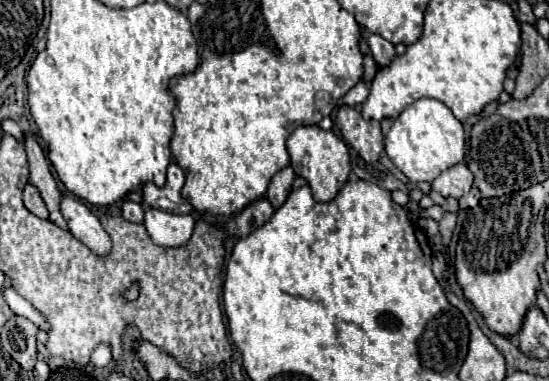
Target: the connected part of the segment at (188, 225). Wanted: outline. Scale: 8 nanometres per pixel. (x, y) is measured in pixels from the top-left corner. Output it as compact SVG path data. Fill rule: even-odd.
M148 208L144 216L144 226L158 246L186 246L194 230L194 216L170 214L158 208Z

